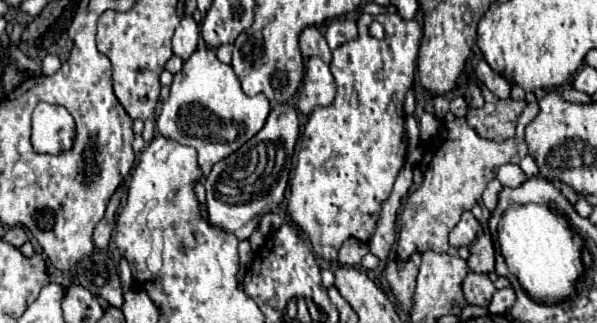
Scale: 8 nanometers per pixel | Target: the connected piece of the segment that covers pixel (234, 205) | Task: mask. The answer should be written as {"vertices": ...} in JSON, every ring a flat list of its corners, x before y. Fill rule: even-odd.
{"vertices":[[279,103,271,109,263,129,253,139,213,165,211,173,205,177,209,213,207,221,211,227,233,233,237,239,249,239,249,235,257,229,259,219,265,213,277,209,283,201,297,137,297,109,289,103]]}

